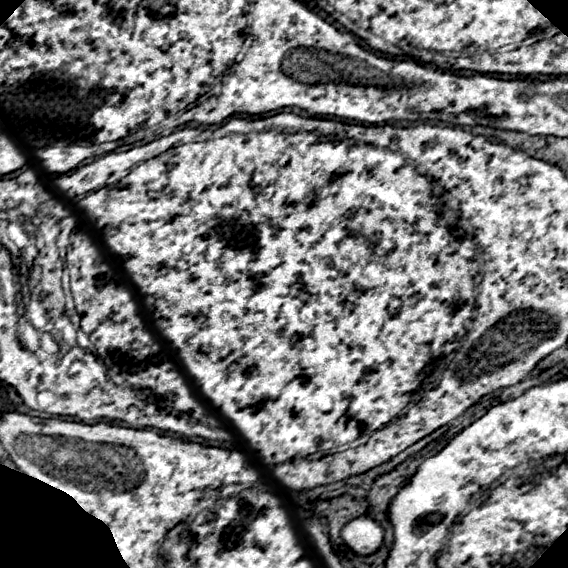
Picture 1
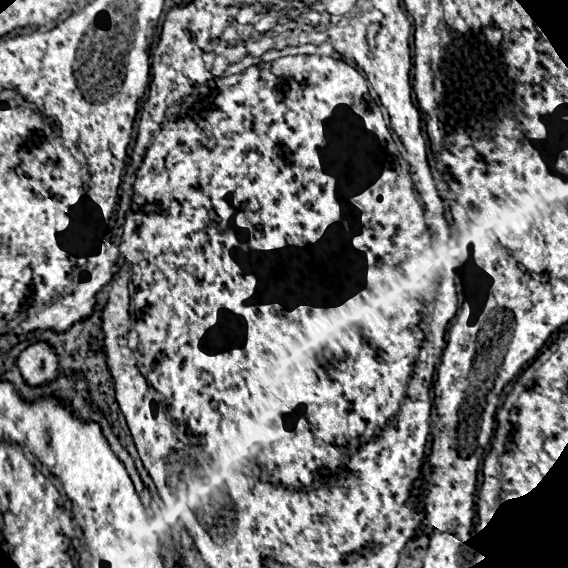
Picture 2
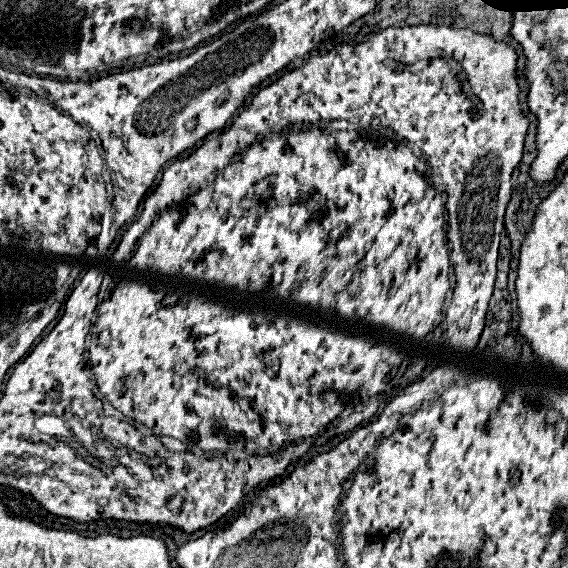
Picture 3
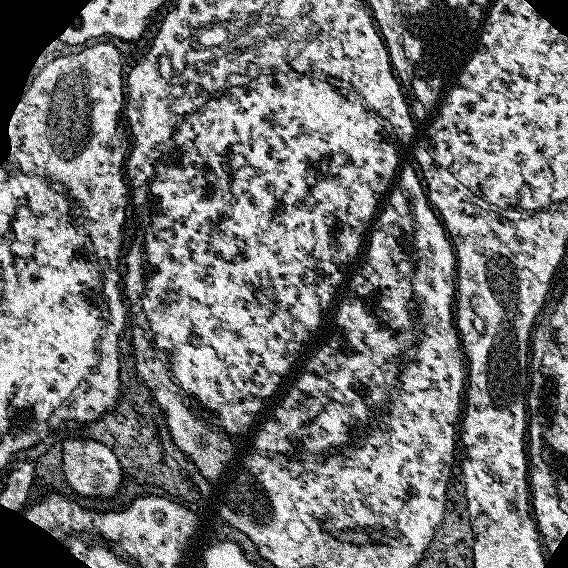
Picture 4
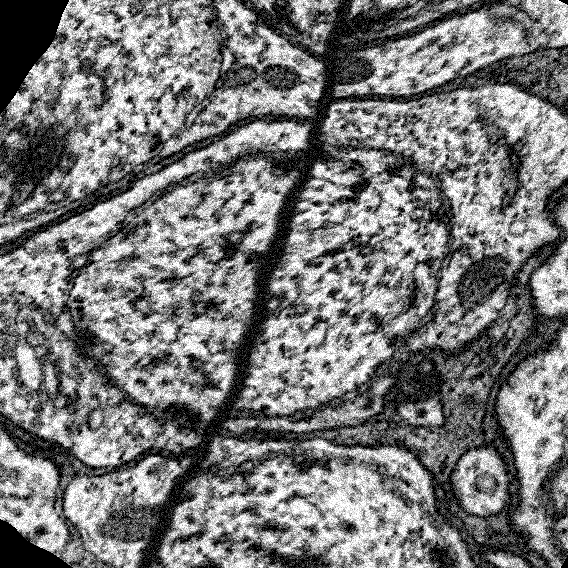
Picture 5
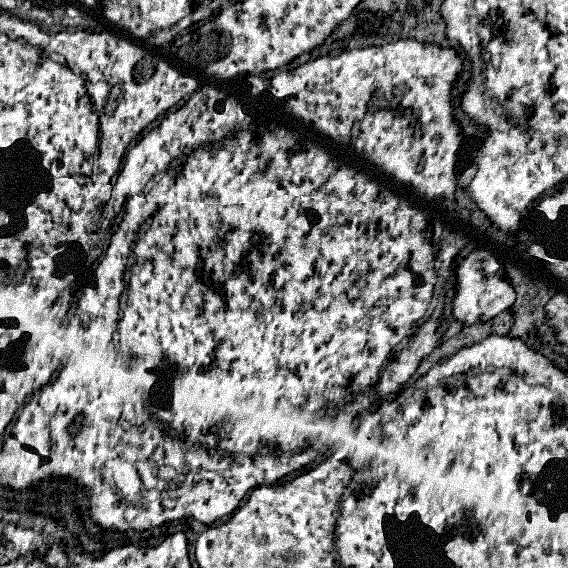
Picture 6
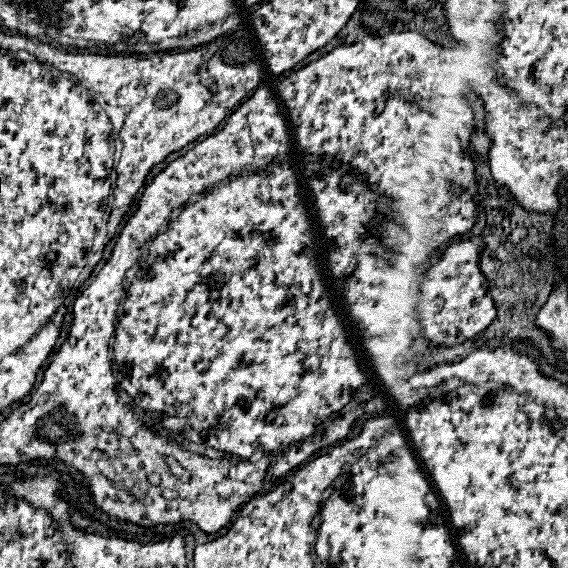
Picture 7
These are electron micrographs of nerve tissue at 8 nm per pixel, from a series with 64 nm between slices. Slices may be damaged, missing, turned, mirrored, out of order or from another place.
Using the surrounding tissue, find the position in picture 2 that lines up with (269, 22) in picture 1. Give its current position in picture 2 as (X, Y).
(547, 296)

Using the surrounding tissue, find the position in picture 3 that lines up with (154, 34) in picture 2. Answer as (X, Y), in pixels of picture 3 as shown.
(208, 534)

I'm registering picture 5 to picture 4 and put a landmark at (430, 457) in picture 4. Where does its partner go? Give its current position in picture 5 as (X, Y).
(447, 110)

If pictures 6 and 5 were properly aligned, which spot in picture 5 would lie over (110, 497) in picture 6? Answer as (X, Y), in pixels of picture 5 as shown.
(7, 366)

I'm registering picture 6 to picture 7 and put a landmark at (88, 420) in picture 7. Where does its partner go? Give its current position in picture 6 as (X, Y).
(110, 413)

